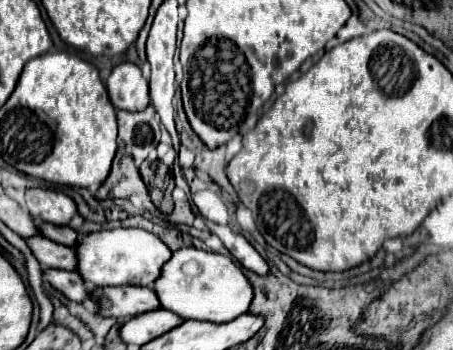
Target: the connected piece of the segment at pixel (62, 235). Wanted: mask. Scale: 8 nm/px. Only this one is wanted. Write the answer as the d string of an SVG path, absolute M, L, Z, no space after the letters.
M37 221L37 229L43 237L55 241L55 243L61 243L61 245L67 245L67 247L75 247L77 245L77 231L73 231L71 227L55 227L51 223L41 223Z

